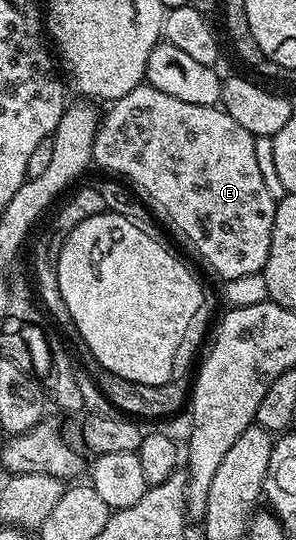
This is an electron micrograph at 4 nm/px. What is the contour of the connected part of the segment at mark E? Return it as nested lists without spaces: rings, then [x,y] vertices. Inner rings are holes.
[[[149,84],[132,88],[132,92],[128,92],[128,96],[117,98],[107,110],[110,111],[107,114],[105,111],[104,117],[98,123],[98,131],[94,137],[93,165],[99,166],[102,170],[111,170],[114,173],[111,175],[129,183],[148,203],[148,209],[155,219],[161,225],[163,222],[178,237],[180,245],[187,246],[194,254],[199,254],[219,274],[219,279],[225,280],[236,276],[261,274],[268,260],[268,248],[272,248],[272,220],[276,216],[278,204],[272,196],[272,192],[268,192],[268,187],[264,185],[264,175],[260,173],[260,167],[258,167],[256,144],[254,143],[255,135],[250,134],[248,128],[236,124],[236,120],[232,120],[232,116],[228,116],[228,112],[218,106],[184,104],[184,100],[176,100],[172,96],[168,96],[168,92],[160,92]]]

